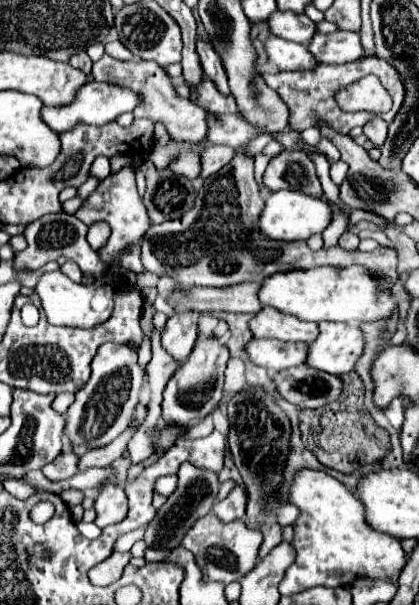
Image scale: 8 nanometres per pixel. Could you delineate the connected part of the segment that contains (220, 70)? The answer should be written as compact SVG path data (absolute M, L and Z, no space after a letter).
M197 38L197 54L201 56L201 66L205 70L205 76L217 86L217 90L221 90L221 94L229 94L225 68L221 64L221 58L213 50L211 42L205 38Z

